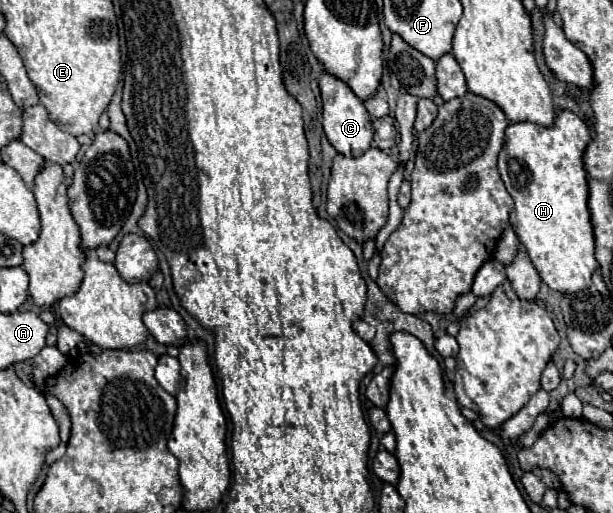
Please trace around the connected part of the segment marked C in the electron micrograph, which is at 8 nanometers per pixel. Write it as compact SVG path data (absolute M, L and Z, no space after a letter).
M323 72L319 86L321 86L321 98L323 98L323 130L327 140L343 156L349 156L349 158L361 156L365 150L371 148L371 142L373 142L373 124L371 124L369 112L365 110L363 102L353 94L353 90L339 78Z

